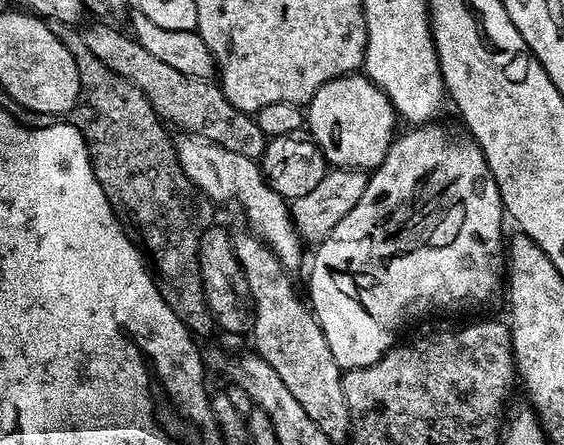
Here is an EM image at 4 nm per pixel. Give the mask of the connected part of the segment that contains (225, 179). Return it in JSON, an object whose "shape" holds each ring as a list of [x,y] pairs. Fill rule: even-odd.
{"shape":[[[182,136],[182,139],[177,139],[176,145],[178,159],[188,180],[192,180],[192,184],[198,186],[215,204],[235,202],[250,221],[249,229],[274,251],[283,266],[294,268],[302,258],[304,242],[290,218],[287,199],[280,197],[266,182],[261,165],[248,156],[240,156],[240,152],[228,152],[228,148],[220,148],[207,138]]]}

